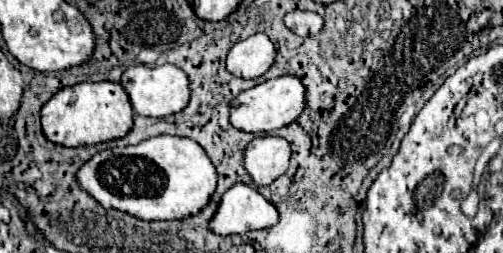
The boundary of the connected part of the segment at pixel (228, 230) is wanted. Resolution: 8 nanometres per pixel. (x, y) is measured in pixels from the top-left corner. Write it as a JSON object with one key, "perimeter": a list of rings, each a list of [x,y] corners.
{"perimeter":[[[234,184],[210,220],[214,234],[244,234],[250,230],[270,228],[278,222],[278,210],[268,202],[258,188],[250,184]]]}

